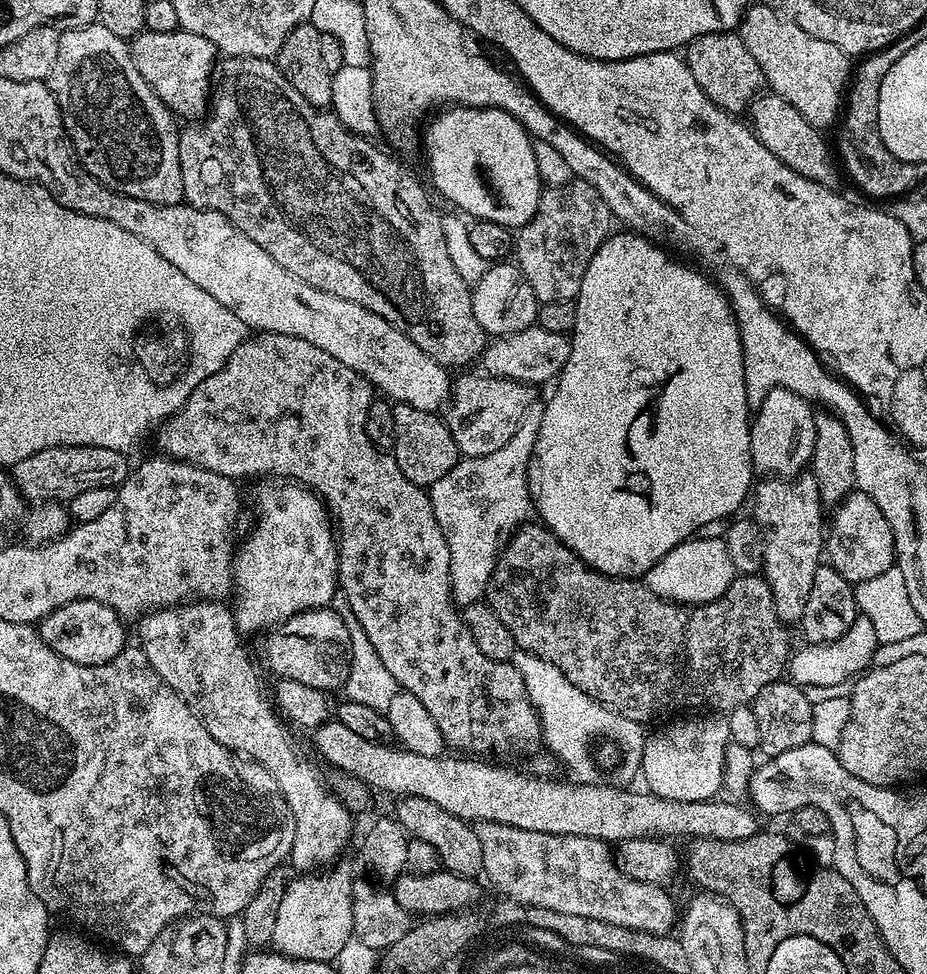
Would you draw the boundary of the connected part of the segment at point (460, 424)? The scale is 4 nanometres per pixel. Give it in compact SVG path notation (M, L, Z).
M500 376L455 377L447 405L446 423L461 457L485 456L502 450L520 428L527 407L534 401L533 385L520 384L517 380L503 380Z

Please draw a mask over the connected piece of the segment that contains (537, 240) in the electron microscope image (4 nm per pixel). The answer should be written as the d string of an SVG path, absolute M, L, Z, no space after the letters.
M572 178L566 184L545 187L534 218L514 236L514 263L526 282L530 282L537 301L545 304L575 300L590 258L594 258L613 228L612 211L590 182Z

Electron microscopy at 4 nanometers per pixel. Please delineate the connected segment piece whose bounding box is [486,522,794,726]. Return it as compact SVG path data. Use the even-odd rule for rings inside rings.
M532 523L521 524L503 545L488 583L486 602L492 607L494 614L498 614L498 618L502 618L502 622L506 622L506 630L510 630L510 634L514 634L514 642L519 651L534 654L538 658L542 658L542 662L550 662L550 666L558 666L558 670L562 670L562 674L566 674L566 678L570 678L570 682L574 686L578 686L578 690L582 690L605 708L612 709L622 718L630 718L636 724L648 726L651 725L651 720L656 720L659 716L669 715L668 717L671 717L673 714L687 713L684 712L687 708L731 710L751 705L758 690L762 690L762 686L770 686L785 675L794 645L792 645L791 638L788 637L789 625L780 620L774 610L774 594L763 575L737 575L731 586L724 591L724 595L719 596L716 600L711 600L709 604L675 604L673 600L663 600L661 596L654 594L654 590L648 587L643 579L603 576L600 572L594 571L589 564L582 562L582 558L578 558L578 554L570 551L551 530L544 527L543 523Z

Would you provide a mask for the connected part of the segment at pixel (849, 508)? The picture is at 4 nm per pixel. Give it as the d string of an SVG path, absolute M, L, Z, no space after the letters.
M854 490L835 505L830 523L826 528L826 560L842 578L855 586L867 579L875 578L890 570L896 563L896 547L894 534L890 530L890 522L886 522L886 514L878 510L878 502L864 492Z

